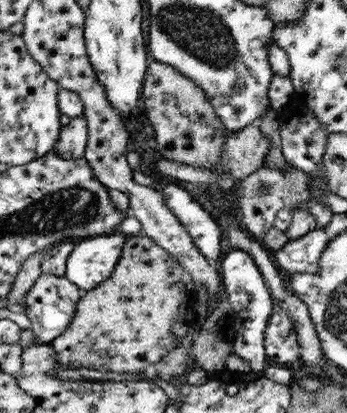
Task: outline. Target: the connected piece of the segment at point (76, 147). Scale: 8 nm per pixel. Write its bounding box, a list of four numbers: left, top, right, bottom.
[58,116,89,159]

